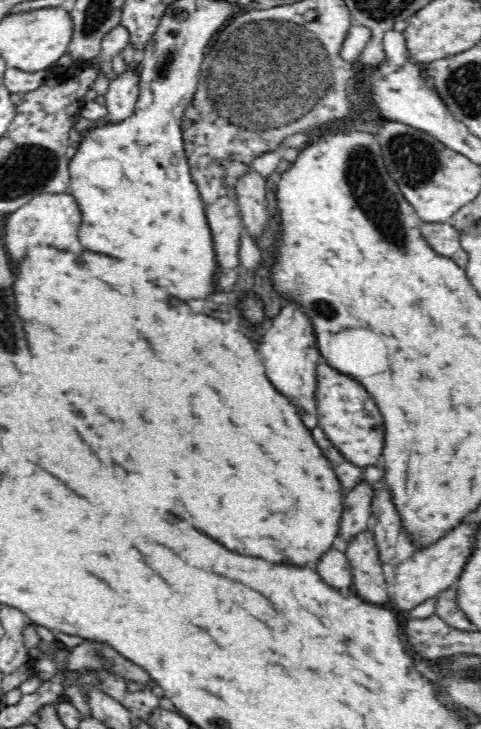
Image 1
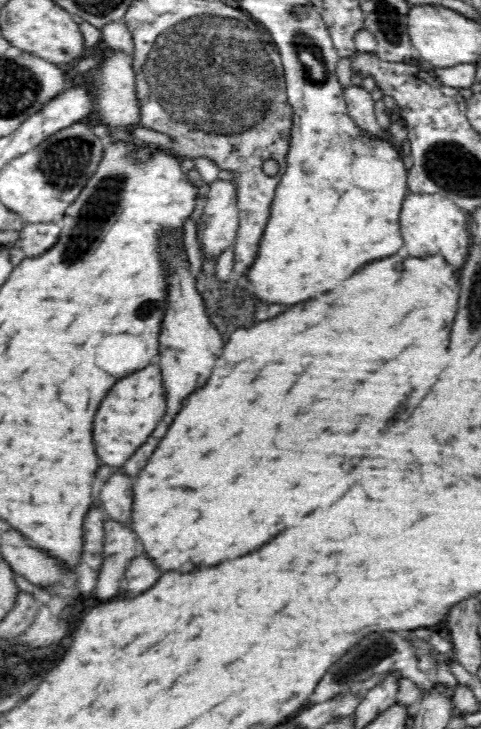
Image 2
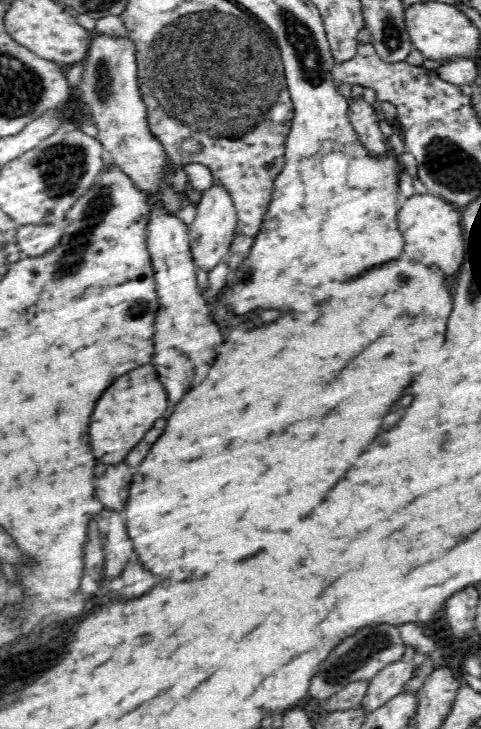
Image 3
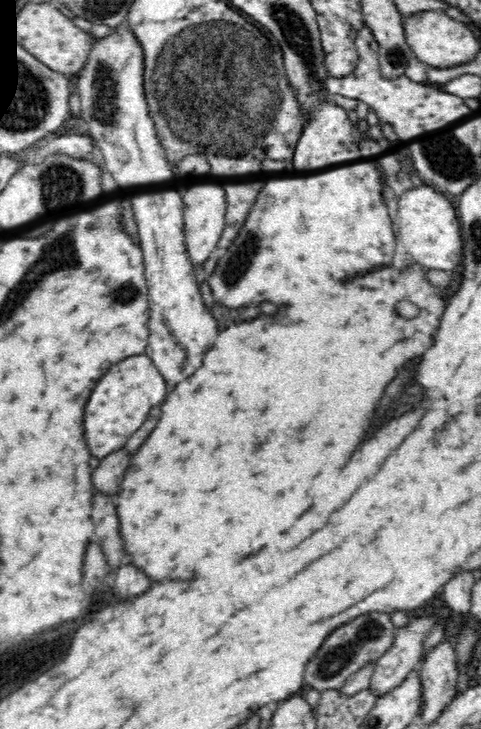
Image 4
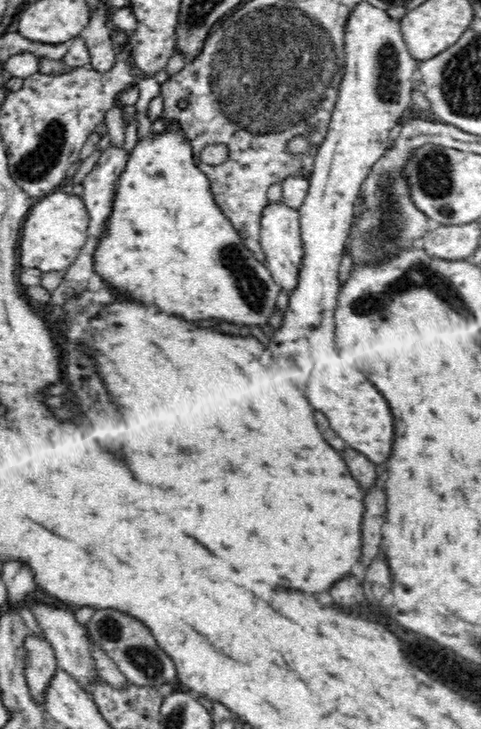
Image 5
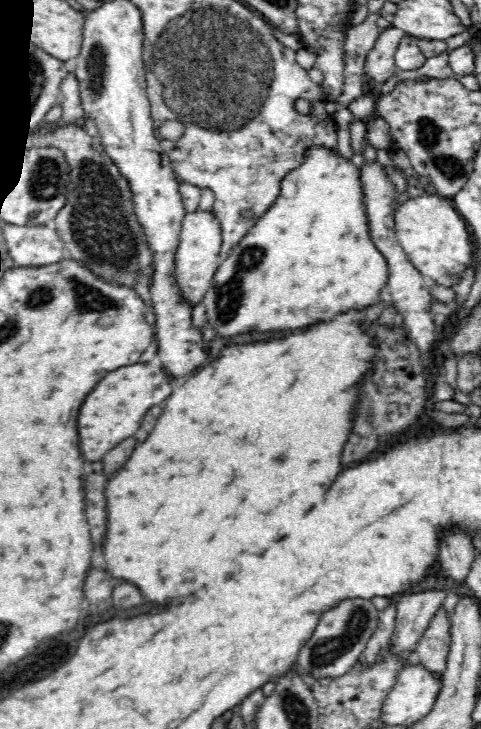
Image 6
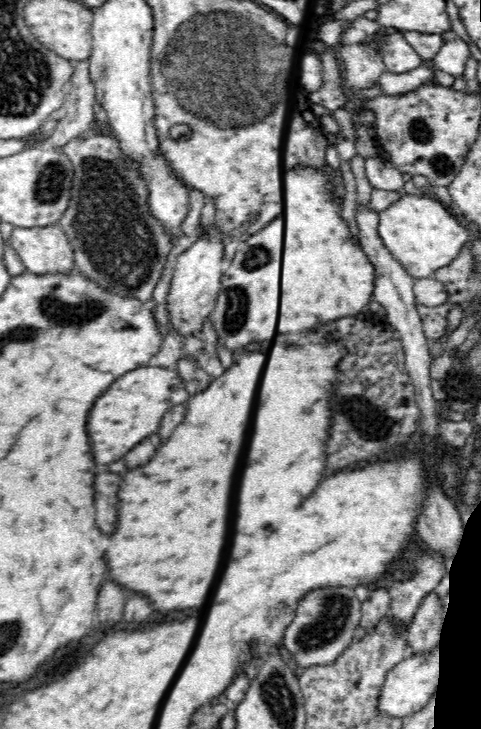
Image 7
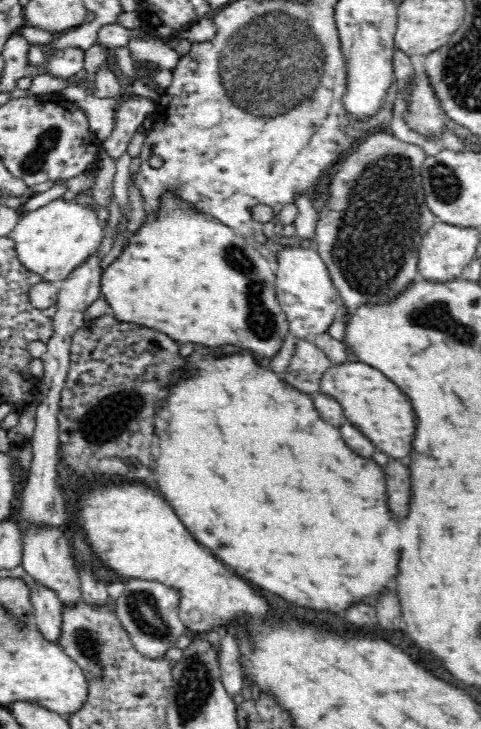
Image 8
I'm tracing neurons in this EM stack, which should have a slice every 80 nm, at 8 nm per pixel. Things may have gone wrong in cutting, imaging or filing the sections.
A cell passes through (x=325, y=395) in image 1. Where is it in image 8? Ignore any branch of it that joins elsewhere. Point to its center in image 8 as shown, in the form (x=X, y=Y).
(x=370, y=401)

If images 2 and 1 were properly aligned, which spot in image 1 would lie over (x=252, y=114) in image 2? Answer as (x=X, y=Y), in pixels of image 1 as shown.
(x=228, y=114)

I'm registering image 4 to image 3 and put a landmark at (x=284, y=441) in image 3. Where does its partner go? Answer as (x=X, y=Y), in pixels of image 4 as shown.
(x=282, y=436)

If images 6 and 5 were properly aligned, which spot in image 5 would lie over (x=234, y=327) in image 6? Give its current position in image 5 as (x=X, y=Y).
(x=251, y=326)

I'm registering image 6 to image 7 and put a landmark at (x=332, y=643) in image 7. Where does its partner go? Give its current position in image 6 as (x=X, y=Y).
(x=343, y=646)

